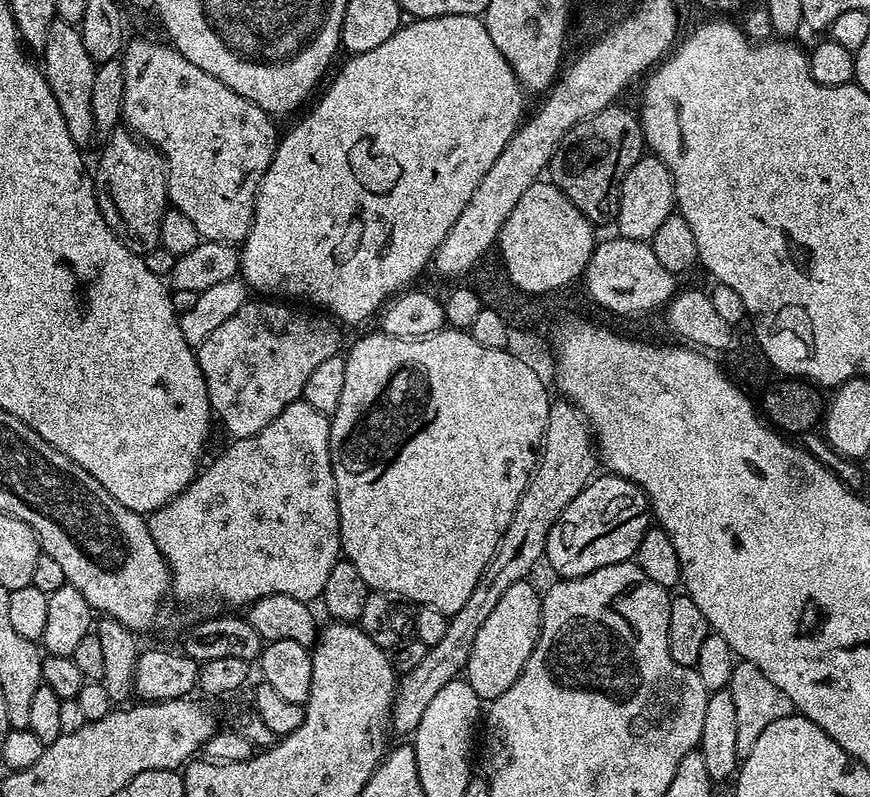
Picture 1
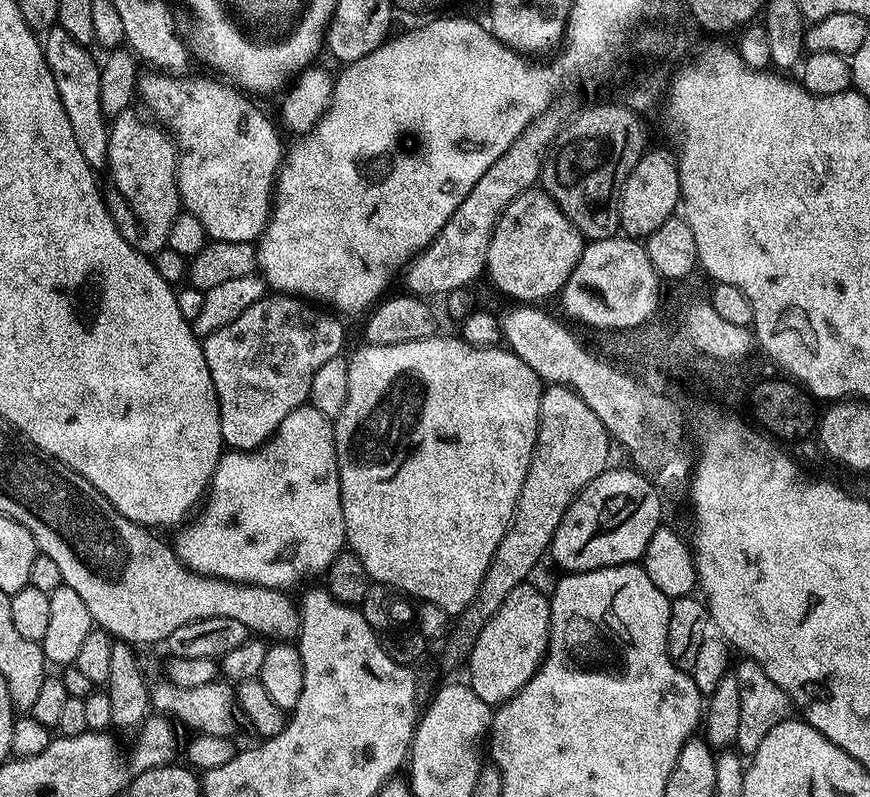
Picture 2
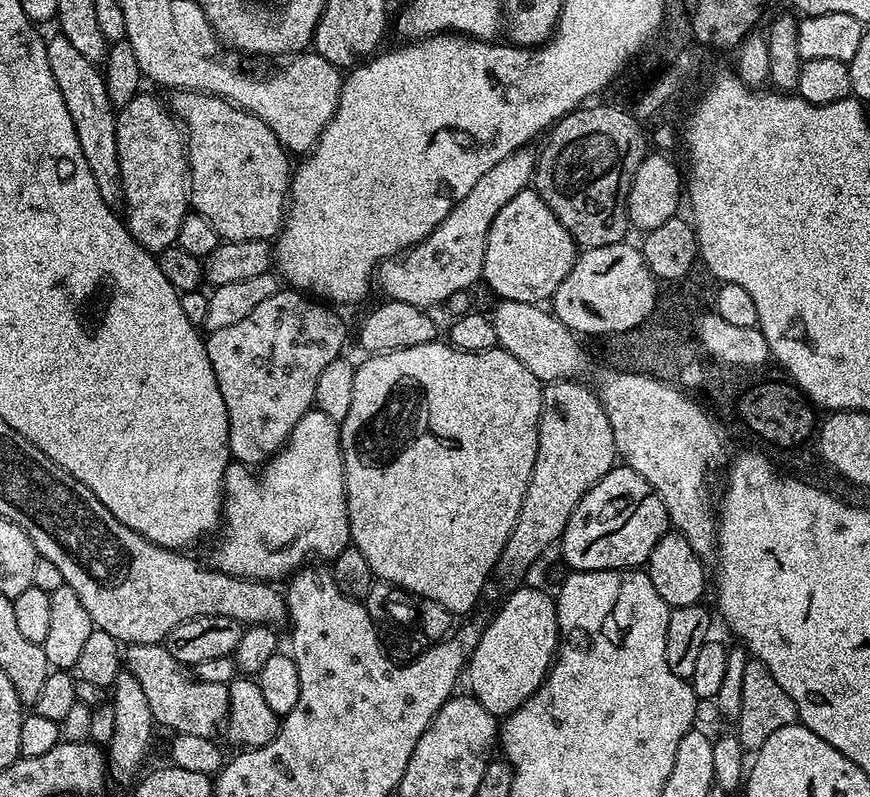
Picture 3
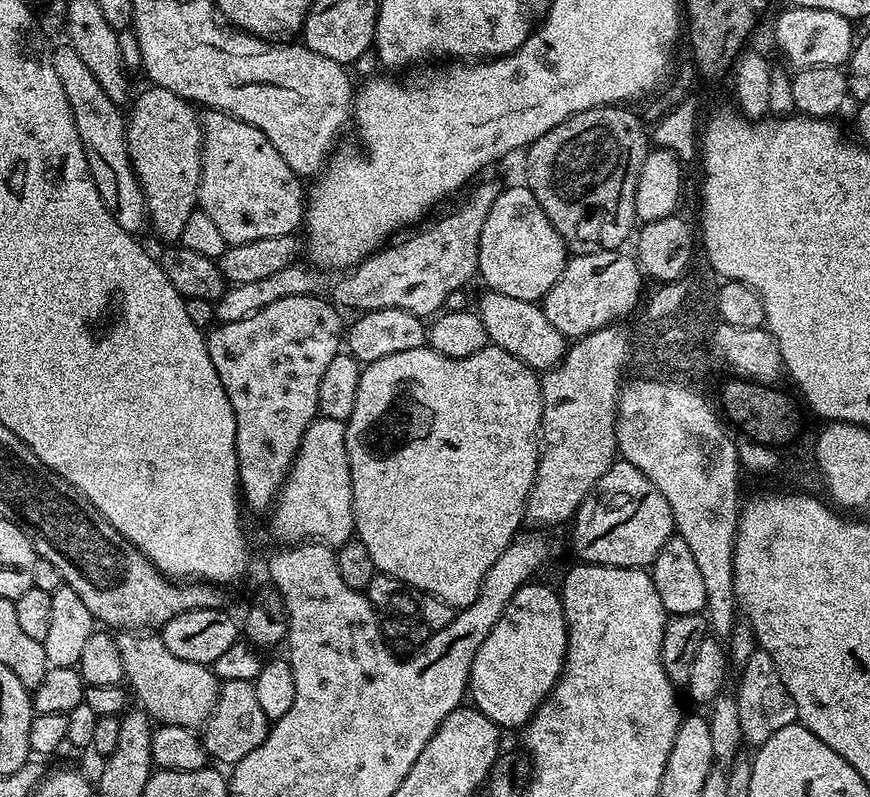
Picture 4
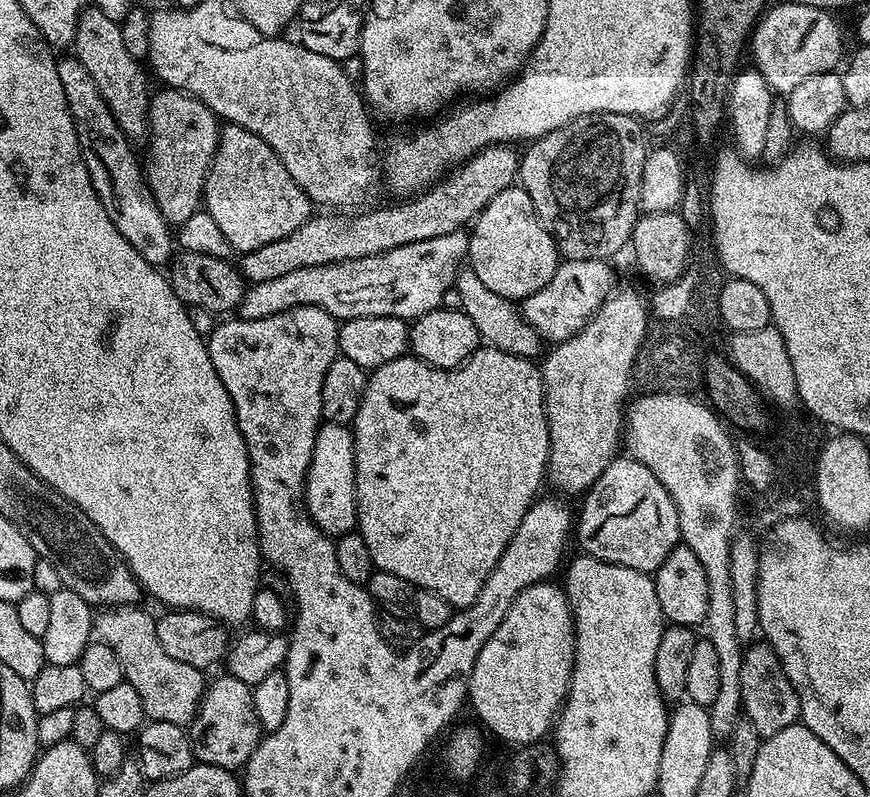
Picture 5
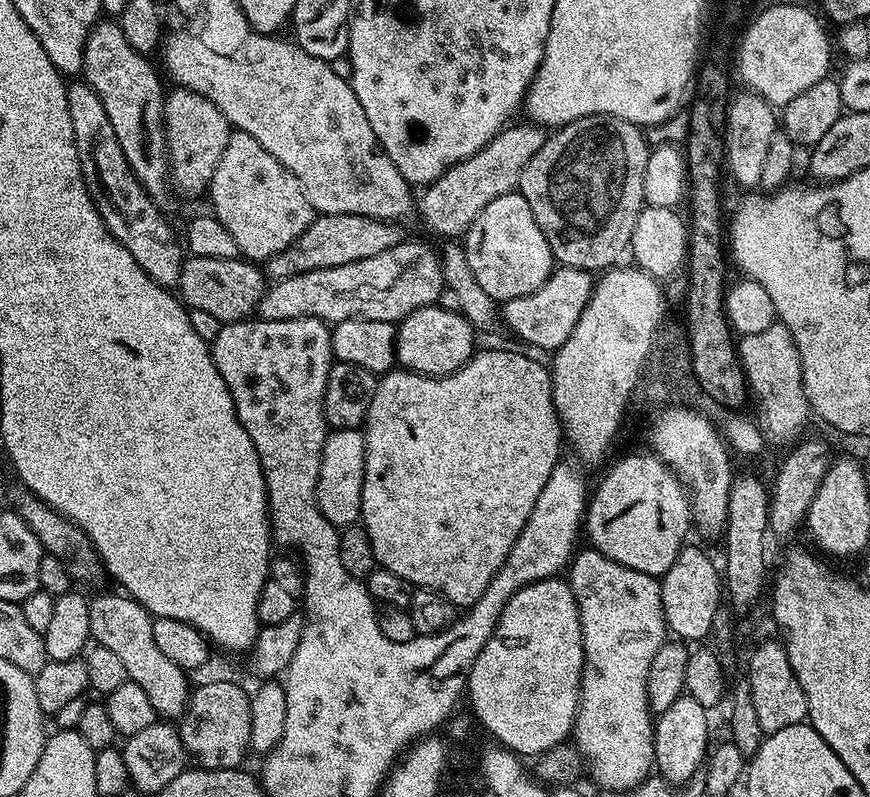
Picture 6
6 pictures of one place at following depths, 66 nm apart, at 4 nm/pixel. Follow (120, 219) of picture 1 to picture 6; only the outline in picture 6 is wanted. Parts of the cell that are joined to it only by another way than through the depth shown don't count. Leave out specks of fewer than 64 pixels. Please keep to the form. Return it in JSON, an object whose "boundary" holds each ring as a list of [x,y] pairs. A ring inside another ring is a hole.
{"boundary":[[[179,86],[173,89],[164,98],[164,137],[168,139],[170,184],[180,196],[200,196],[203,192],[205,195],[234,129],[222,110],[202,94]]]}

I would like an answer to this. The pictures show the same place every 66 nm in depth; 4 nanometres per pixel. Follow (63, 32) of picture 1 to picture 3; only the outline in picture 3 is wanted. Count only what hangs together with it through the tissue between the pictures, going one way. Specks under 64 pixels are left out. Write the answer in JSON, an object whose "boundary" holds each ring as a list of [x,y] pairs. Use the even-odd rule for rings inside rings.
{"boundary":[[[59,34],[47,41],[50,70],[54,70],[54,82],[58,82],[58,90],[62,90],[62,102],[66,102],[66,110],[70,110],[70,118],[74,118],[74,130],[78,130],[78,142],[82,142],[82,154],[86,154],[86,162],[90,162],[90,170],[94,174],[94,182],[98,182],[98,190],[102,198],[113,206],[122,200],[120,191],[120,171],[118,170],[118,138],[116,137],[116,113],[110,98],[106,94],[104,73],[97,65],[90,62],[70,42],[70,38]]]}

